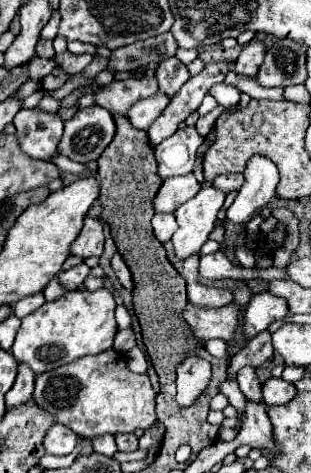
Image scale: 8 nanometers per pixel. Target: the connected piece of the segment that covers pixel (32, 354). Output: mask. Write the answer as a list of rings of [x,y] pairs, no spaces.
[[[106,287],[98,291],[78,289],[64,293],[60,299],[44,303],[34,313],[22,319],[22,325],[10,351],[20,363],[26,363],[34,373],[46,373],[80,357],[108,351],[114,345],[114,337],[118,331],[114,309],[114,295]]]

